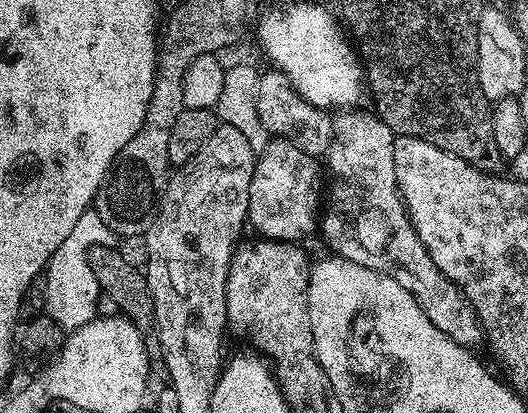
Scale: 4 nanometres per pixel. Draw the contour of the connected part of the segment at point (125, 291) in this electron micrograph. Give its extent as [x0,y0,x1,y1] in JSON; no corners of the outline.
[90,245,170,384]

